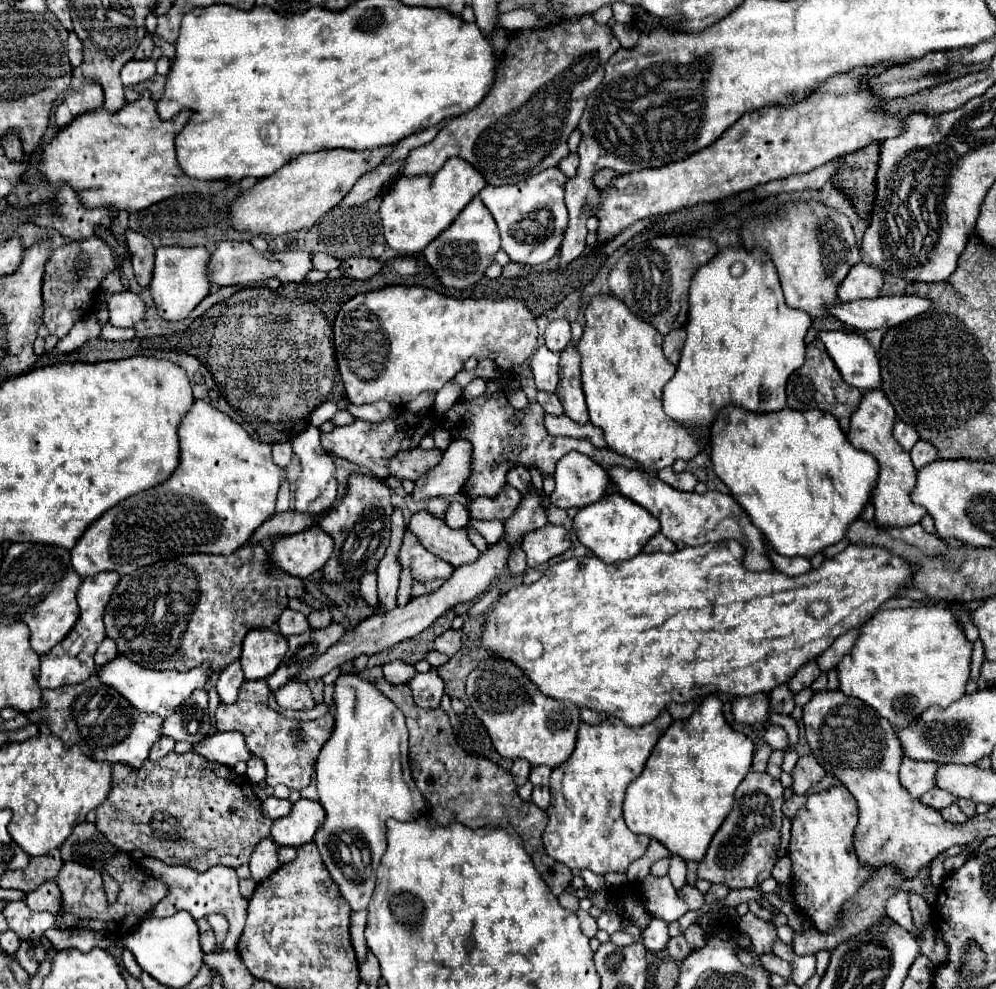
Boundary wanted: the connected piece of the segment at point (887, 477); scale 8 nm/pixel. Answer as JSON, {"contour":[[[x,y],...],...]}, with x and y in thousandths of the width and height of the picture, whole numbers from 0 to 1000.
{"contour":[[[874,394],[874,398],[866,400],[866,406],[862,408],[862,415],[854,421],[854,433],[850,439],[850,445],[870,459],[874,459],[883,467],[883,487],[877,499],[877,512],[879,512],[879,528],[883,532],[915,532],[925,528],[927,522],[931,522],[931,516],[927,512],[917,510],[915,497],[919,493],[919,473],[915,471],[913,459],[903,451],[903,447],[895,439],[895,431],[899,427],[899,415],[891,400],[885,394]]]}

